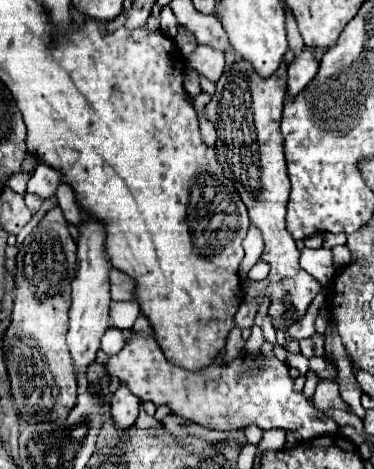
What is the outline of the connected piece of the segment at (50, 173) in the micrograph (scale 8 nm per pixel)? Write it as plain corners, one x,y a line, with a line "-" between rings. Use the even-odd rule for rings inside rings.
45,162
37,164
33,176
29,178
29,184
27,184
27,192
33,192
33,194
39,194
41,198
49,198
55,194
57,186
61,184
61,178
63,174
51,166
47,166

